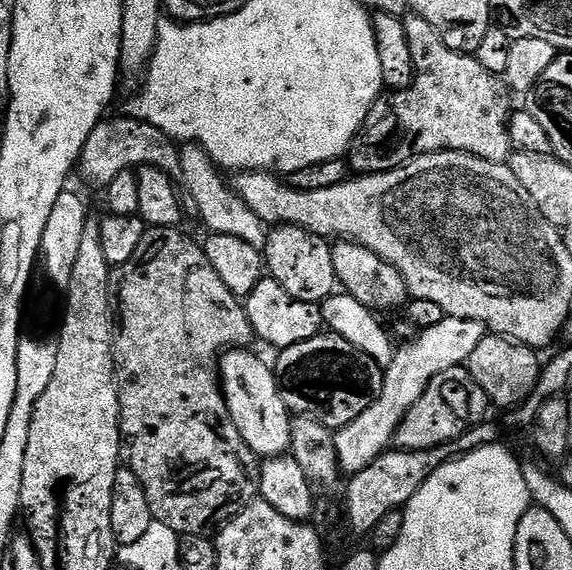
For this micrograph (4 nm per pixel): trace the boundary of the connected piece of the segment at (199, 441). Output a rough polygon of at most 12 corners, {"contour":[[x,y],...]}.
{"contour":[[202,245],[121,268],[119,437],[152,519],[257,498],[219,376],[253,342]]}

